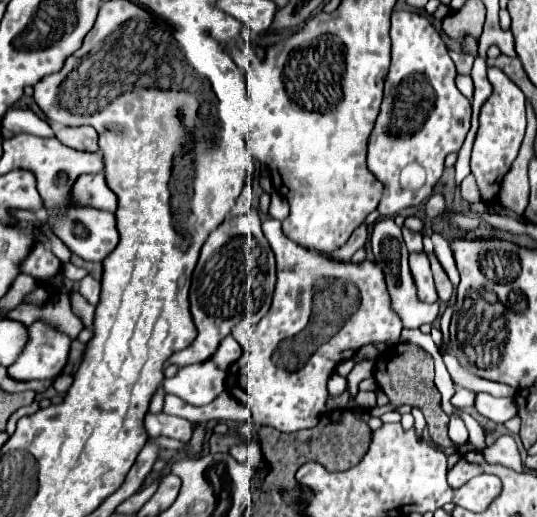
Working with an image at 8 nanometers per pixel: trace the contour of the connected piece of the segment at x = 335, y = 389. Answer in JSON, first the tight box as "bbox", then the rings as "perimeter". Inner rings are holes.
{"bbox":[327,374,344,396],"perimeter":[[[332,374],[332,378],[328,380],[327,389],[330,396],[340,396],[344,392],[344,378],[338,376],[338,374]]]}

